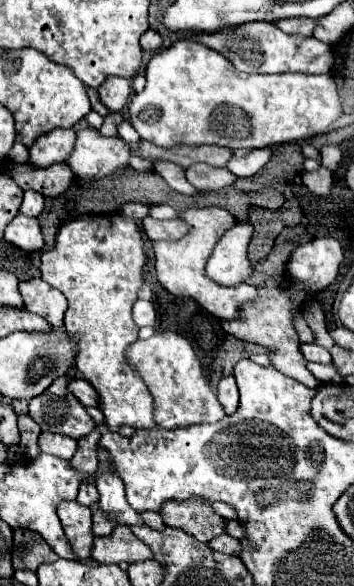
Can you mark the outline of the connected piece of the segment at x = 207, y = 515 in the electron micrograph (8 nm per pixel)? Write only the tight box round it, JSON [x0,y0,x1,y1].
[161,500,223,542]

